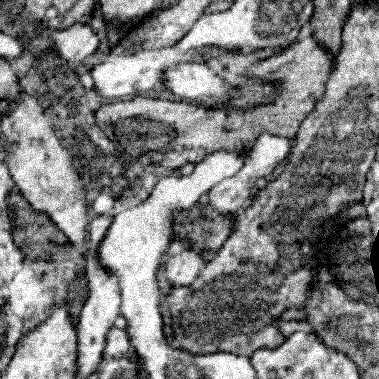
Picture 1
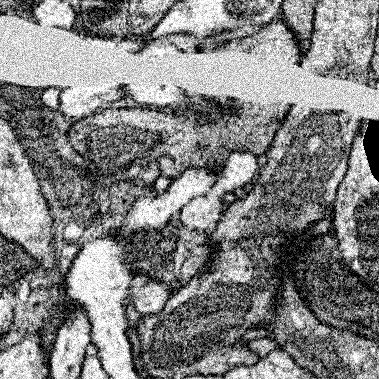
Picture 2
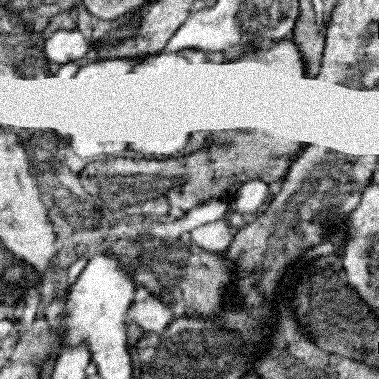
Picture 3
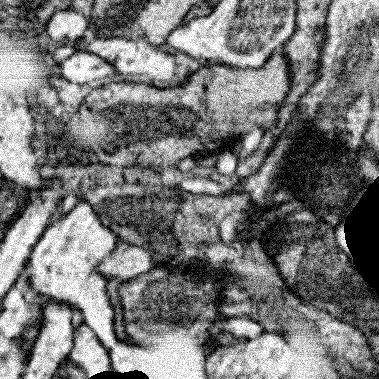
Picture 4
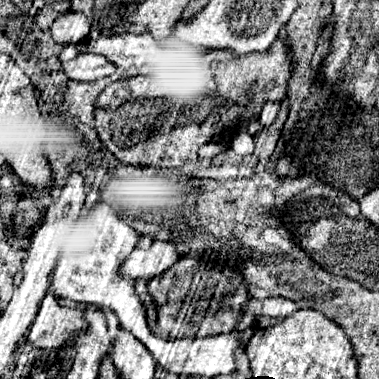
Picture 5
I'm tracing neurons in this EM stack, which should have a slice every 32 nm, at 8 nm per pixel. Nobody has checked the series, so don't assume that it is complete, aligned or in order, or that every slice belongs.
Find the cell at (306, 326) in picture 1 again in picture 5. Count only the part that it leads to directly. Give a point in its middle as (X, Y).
(278, 307)

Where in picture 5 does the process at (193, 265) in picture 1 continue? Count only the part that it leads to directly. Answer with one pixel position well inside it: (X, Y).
(143, 264)

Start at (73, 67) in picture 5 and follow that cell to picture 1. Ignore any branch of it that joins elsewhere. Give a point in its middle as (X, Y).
(124, 74)

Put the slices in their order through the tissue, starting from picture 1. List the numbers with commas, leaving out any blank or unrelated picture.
1, 2, 3, 4, 5

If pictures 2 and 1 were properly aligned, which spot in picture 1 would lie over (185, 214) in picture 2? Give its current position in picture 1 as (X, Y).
(214, 193)

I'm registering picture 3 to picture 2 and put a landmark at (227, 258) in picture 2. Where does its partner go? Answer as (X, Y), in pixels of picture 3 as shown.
(234, 292)

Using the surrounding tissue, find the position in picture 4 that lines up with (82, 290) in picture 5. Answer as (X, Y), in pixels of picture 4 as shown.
(48, 288)

